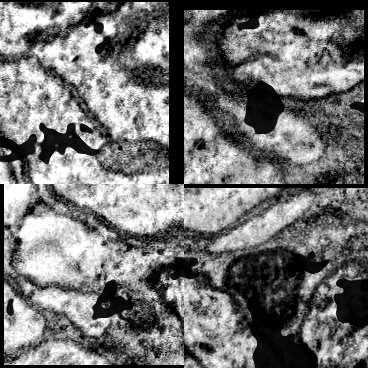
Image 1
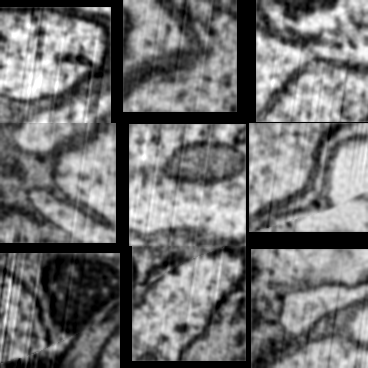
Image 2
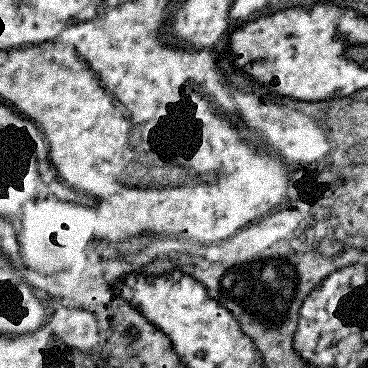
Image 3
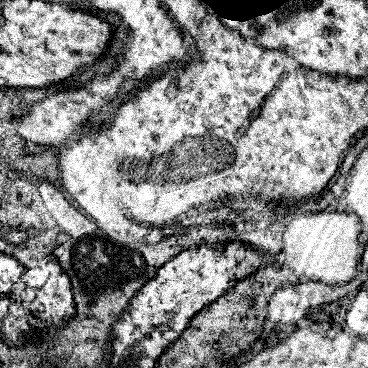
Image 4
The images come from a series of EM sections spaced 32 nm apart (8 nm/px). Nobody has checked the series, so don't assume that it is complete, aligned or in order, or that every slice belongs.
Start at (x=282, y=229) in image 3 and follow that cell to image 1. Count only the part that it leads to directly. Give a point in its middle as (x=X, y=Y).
(x=261, y=228)

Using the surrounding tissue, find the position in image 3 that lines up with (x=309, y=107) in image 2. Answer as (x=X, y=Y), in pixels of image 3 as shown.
(x=63, y=86)

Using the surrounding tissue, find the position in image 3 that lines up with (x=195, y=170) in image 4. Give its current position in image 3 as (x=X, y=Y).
(x=154, y=183)

